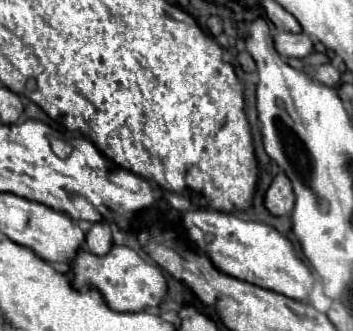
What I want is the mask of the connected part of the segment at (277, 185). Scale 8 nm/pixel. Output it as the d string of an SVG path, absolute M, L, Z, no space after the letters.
M278 173L266 193L266 207L272 215L288 215L294 209L294 189L286 173Z

